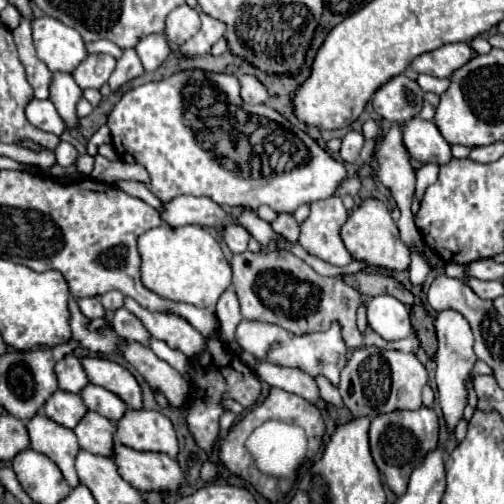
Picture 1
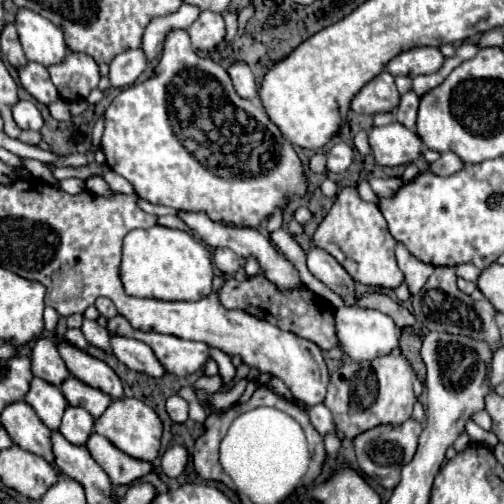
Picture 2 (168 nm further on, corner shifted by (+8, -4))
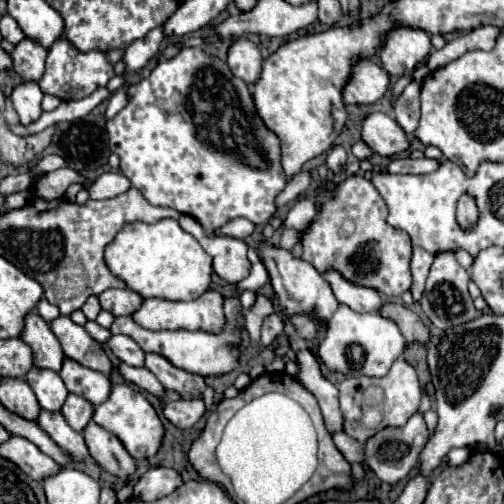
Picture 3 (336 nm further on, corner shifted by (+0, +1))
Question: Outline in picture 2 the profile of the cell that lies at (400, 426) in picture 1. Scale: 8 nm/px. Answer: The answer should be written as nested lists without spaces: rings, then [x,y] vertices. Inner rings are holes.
[[[410,418],[400,426],[376,426],[372,430],[362,432],[360,436],[354,438],[354,452],[356,452],[356,460],[360,470],[374,480],[376,484],[384,486],[384,488],[394,488],[400,482],[400,468],[412,460],[416,446],[418,446],[418,436],[422,432],[422,426]]]

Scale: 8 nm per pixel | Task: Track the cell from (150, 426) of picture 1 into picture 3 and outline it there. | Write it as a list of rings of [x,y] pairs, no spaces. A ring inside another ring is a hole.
[[[124,383],[112,387],[110,397],[102,405],[96,407],[92,419],[106,431],[114,433],[136,461],[154,457],[164,439],[164,425],[162,425],[160,417],[156,415],[154,407],[148,403],[148,399],[142,393],[134,391],[132,387],[128,387]]]

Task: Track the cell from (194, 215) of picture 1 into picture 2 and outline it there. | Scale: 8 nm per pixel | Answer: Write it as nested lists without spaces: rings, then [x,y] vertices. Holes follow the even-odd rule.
[[[180,212],[178,214],[196,234],[198,234],[198,238],[202,238],[208,246],[226,246],[226,248],[230,248],[232,252],[236,252],[240,258],[256,258],[258,260],[258,264],[260,264],[260,268],[262,268],[262,272],[264,272],[264,276],[268,276],[268,280],[276,286],[276,288],[280,288],[280,290],[292,290],[292,288],[306,288],[304,286],[304,282],[300,280],[300,274],[298,274],[298,270],[294,268],[294,264],[284,256],[284,254],[280,254],[272,244],[270,244],[270,240],[266,238],[266,236],[262,236],[258,230],[254,230],[254,228],[238,228],[238,226],[224,226],[224,224],[220,224],[220,222],[212,222],[212,220],[208,220],[208,216],[204,214],[204,212]]]

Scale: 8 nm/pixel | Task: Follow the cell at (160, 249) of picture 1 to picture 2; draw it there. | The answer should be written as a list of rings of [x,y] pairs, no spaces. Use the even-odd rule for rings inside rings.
[[[156,224],[148,230],[132,230],[124,236],[120,280],[128,296],[158,300],[200,300],[212,292],[212,278],[214,268],[208,250],[188,232]]]

